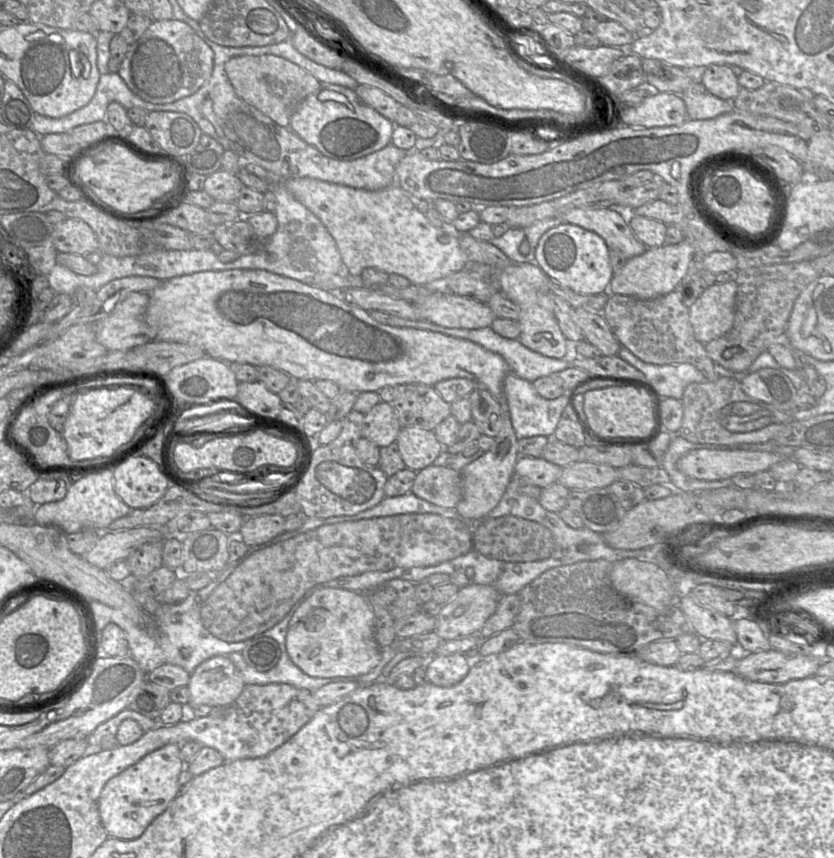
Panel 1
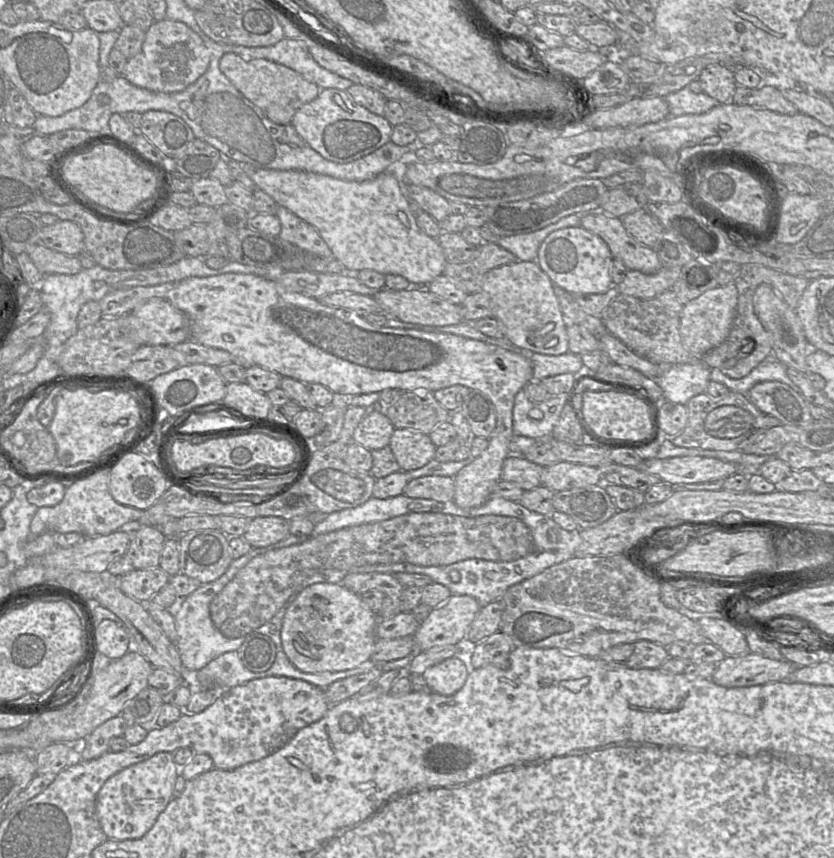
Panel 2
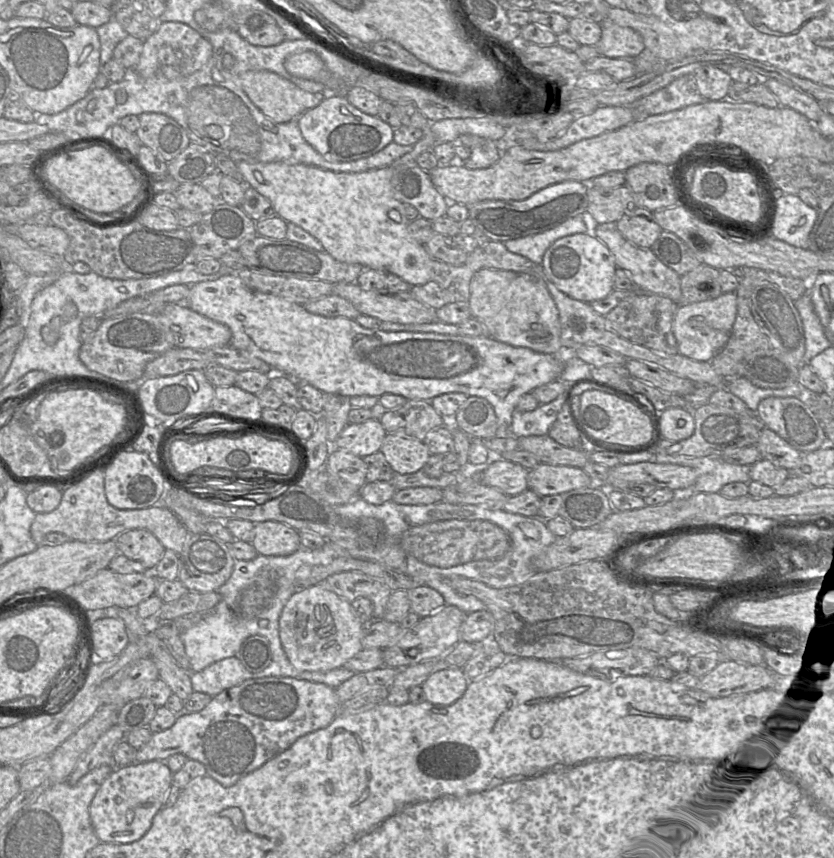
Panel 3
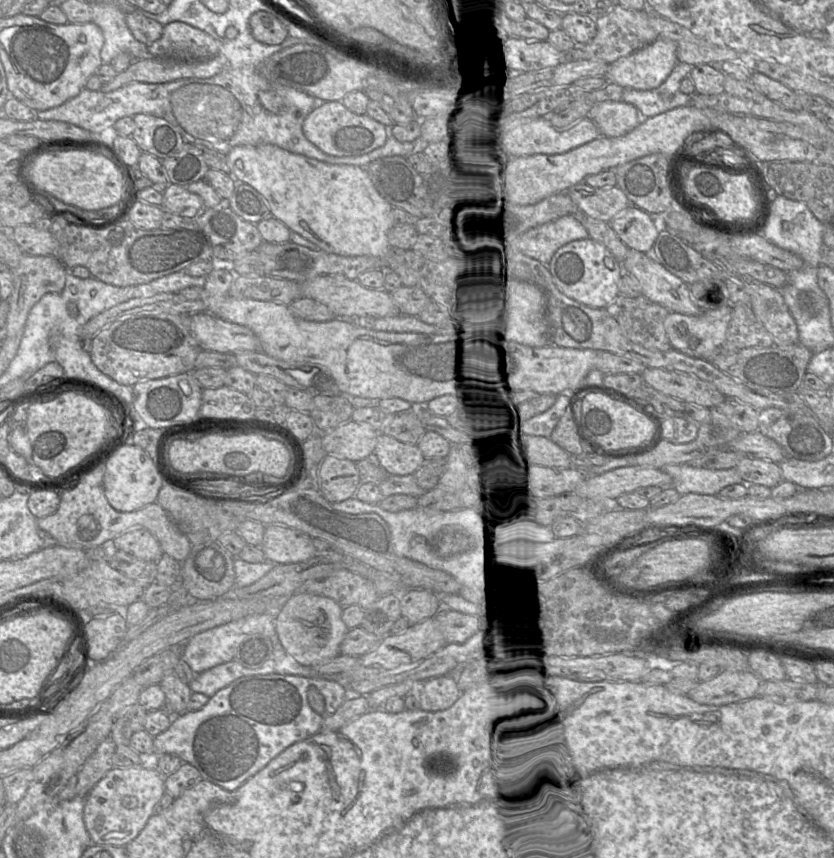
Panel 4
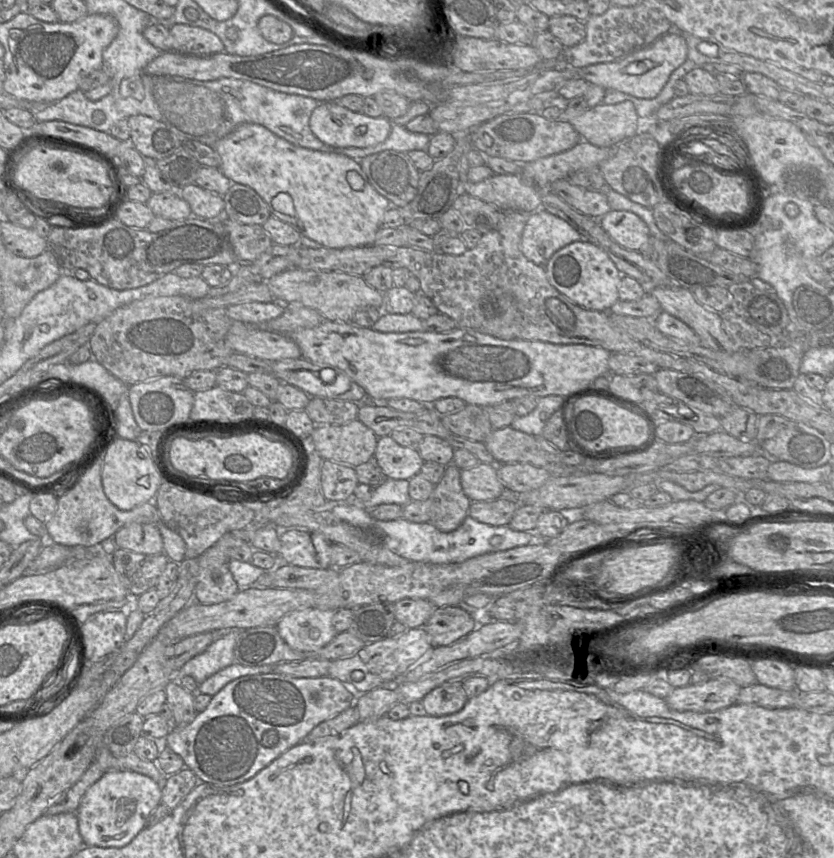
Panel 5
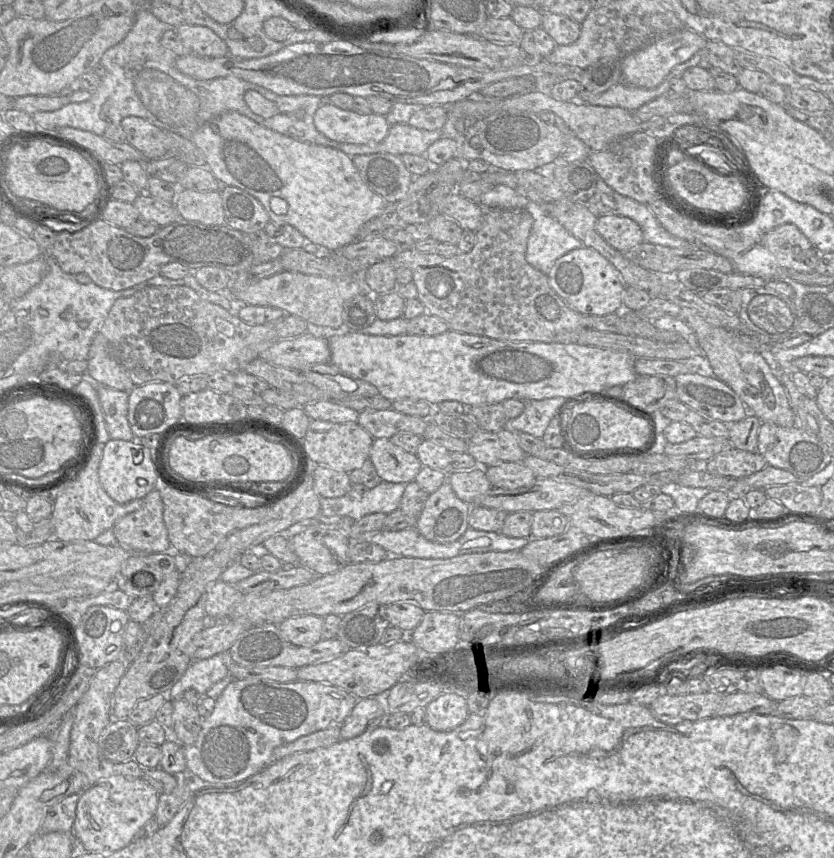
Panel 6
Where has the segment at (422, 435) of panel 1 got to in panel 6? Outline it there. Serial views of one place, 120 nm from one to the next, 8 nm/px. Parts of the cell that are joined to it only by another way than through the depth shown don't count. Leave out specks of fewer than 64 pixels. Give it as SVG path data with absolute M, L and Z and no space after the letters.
M376 438L369 459L382 481L403 483L415 481L422 464L414 453L395 445L387 438Z

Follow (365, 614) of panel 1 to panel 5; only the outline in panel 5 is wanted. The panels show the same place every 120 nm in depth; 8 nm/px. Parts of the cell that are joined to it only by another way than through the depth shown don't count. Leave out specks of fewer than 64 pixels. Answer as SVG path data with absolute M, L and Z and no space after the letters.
M305 608L285 614L276 624L282 639L293 649L312 652L337 634L332 619L335 610Z

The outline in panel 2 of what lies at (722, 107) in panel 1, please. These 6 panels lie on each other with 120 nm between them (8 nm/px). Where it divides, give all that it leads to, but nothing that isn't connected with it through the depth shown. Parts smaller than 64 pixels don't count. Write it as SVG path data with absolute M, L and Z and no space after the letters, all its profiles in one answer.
M689 86L665 97L671 116L702 114L720 104L706 93L694 93Z

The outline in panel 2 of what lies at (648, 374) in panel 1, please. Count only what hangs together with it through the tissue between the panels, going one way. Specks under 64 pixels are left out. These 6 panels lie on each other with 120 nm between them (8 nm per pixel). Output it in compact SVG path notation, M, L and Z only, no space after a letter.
M701 360L690 361L683 364L661 366L657 382L663 390L664 399L673 403L686 405L694 396L706 392L711 380L711 369Z

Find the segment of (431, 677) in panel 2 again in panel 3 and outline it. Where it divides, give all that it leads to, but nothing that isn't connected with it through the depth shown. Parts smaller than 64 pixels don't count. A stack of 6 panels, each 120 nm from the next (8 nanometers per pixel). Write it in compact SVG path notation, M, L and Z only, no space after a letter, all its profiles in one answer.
M446 668L431 673L421 686L427 701L448 706L463 696L468 684L469 679L463 669Z

